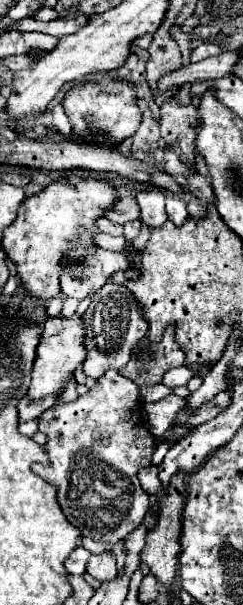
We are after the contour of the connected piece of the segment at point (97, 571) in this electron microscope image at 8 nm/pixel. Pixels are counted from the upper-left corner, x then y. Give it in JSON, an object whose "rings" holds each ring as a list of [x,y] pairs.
{"rings":[[[111,553],[103,555],[91,555],[87,563],[87,573],[95,577],[99,583],[109,583],[117,579],[117,567],[115,567],[115,557]]]}

